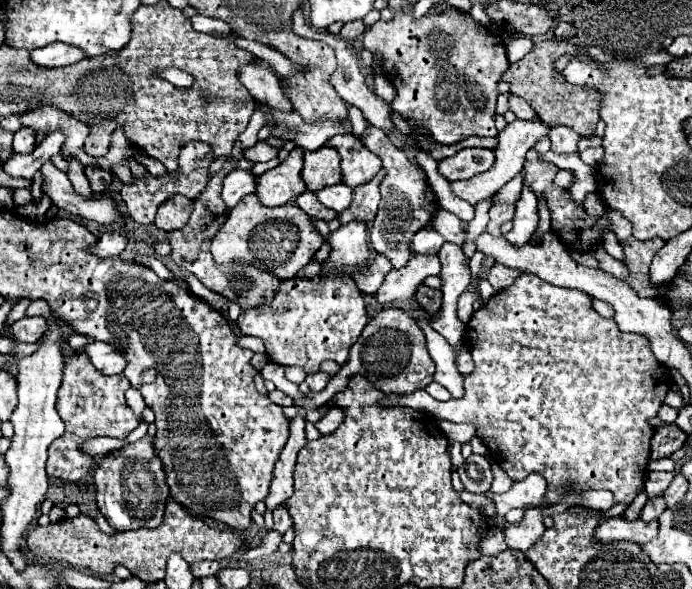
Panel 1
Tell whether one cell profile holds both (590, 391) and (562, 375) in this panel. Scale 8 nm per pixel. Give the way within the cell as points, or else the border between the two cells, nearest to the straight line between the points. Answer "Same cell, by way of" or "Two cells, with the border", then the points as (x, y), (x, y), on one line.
Same cell, by way of (566, 391)

